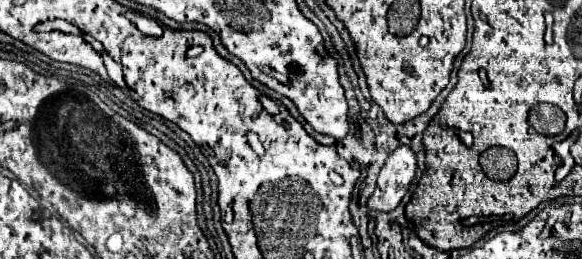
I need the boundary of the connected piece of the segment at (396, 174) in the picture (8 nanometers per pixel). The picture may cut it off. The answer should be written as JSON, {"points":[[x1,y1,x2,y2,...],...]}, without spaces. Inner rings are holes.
{"points":[[400,146,390,152,386,164,378,174,378,184,374,194,368,198,368,208,390,212,394,210,402,196,408,192,416,176,416,156,410,146]]}

